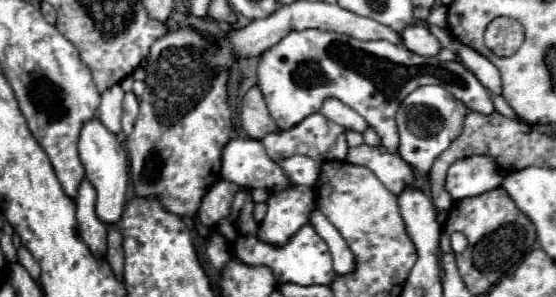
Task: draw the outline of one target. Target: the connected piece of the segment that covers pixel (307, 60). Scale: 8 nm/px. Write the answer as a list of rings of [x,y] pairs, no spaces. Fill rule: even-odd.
[[[321,29],[291,31],[277,45],[267,49],[259,57],[257,65],[257,87],[261,89],[267,109],[279,129],[291,129],[307,115],[317,113],[327,97],[335,97],[355,109],[367,119],[367,123],[379,133],[381,143],[397,153],[397,129],[395,109],[399,101],[407,97],[419,83],[433,83],[445,87],[471,111],[481,115],[493,115],[495,107],[491,95],[477,77],[467,71],[459,61],[439,61],[437,57],[421,57],[411,53],[403,45],[389,41],[357,41],[349,35]]]

